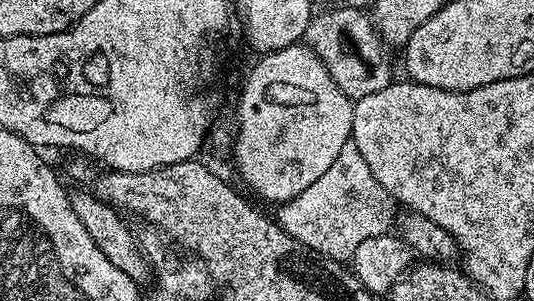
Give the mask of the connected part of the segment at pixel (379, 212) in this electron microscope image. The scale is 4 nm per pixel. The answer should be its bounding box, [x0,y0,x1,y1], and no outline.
[276,139,392,263]

